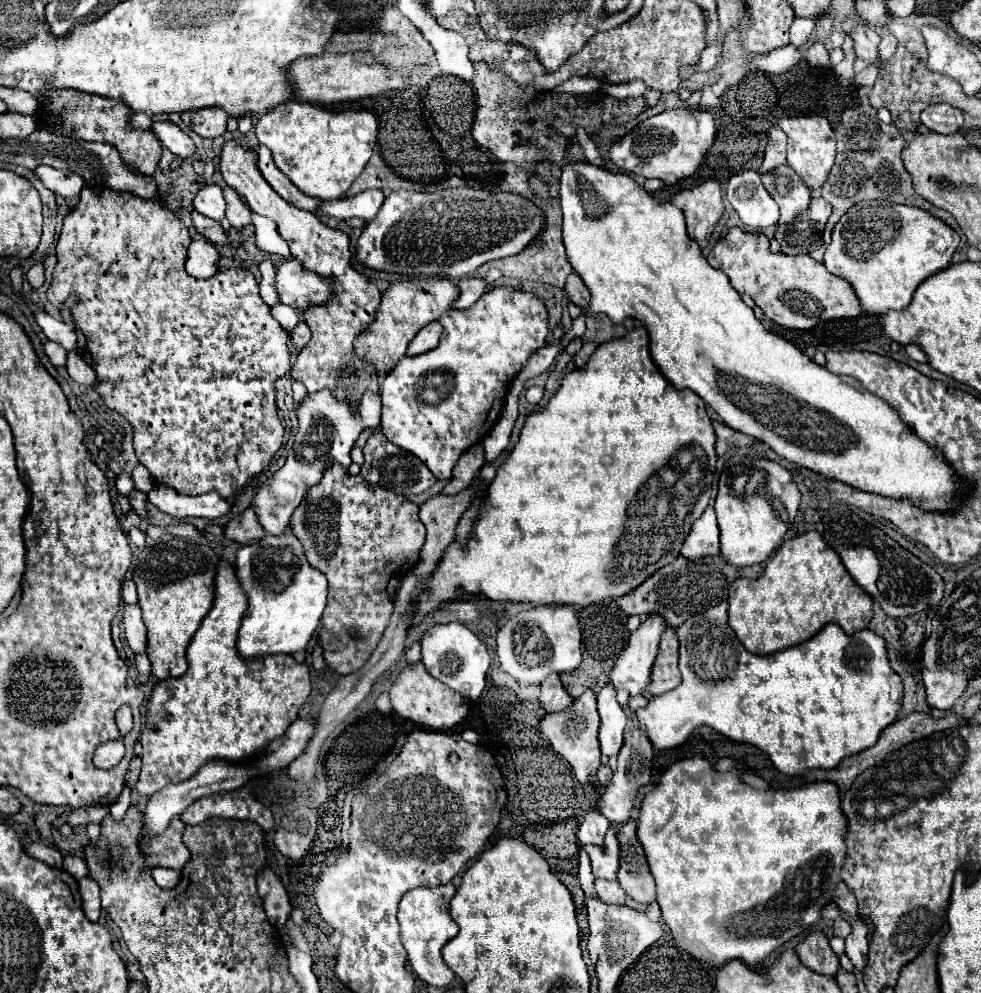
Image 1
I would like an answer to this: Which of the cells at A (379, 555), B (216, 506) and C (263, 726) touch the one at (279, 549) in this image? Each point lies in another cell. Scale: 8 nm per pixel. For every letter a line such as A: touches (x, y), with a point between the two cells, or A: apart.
A: touches (313, 567)
B: apart
C: touches (243, 614)

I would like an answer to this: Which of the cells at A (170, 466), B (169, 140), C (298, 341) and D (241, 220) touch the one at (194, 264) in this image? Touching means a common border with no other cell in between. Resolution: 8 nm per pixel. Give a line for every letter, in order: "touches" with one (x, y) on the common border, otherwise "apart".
A: touches (192, 275)
B: apart
C: apart
D: apart

